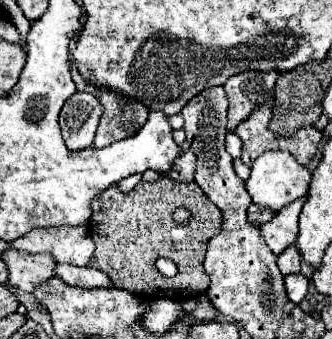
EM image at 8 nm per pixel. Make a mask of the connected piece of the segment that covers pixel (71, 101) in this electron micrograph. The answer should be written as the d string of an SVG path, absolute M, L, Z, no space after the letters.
M90 92L72 94L60 112L60 128L70 150L82 150L92 146L94 134L102 116L102 104L98 96Z

